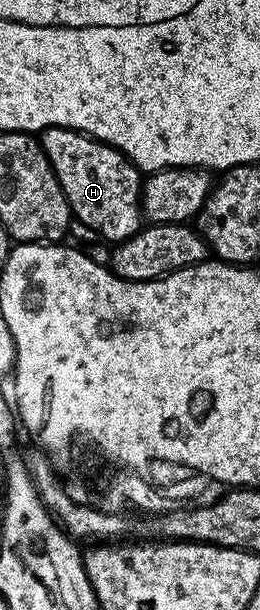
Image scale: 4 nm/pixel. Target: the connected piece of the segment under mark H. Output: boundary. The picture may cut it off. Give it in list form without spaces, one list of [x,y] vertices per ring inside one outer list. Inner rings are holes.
[[[46,127],[40,132],[39,142],[43,153],[47,157],[47,161],[51,165],[51,169],[55,173],[55,177],[59,181],[59,185],[63,189],[63,193],[69,202],[69,210],[72,218],[77,219],[85,227],[90,227],[97,235],[102,235],[109,242],[109,245],[116,245],[125,239],[130,239],[134,233],[140,231],[143,226],[143,175],[142,172],[128,159],[123,152],[116,151],[110,143],[102,143],[100,139],[94,139],[92,135],[84,135],[82,131],[72,131],[69,127]]]

